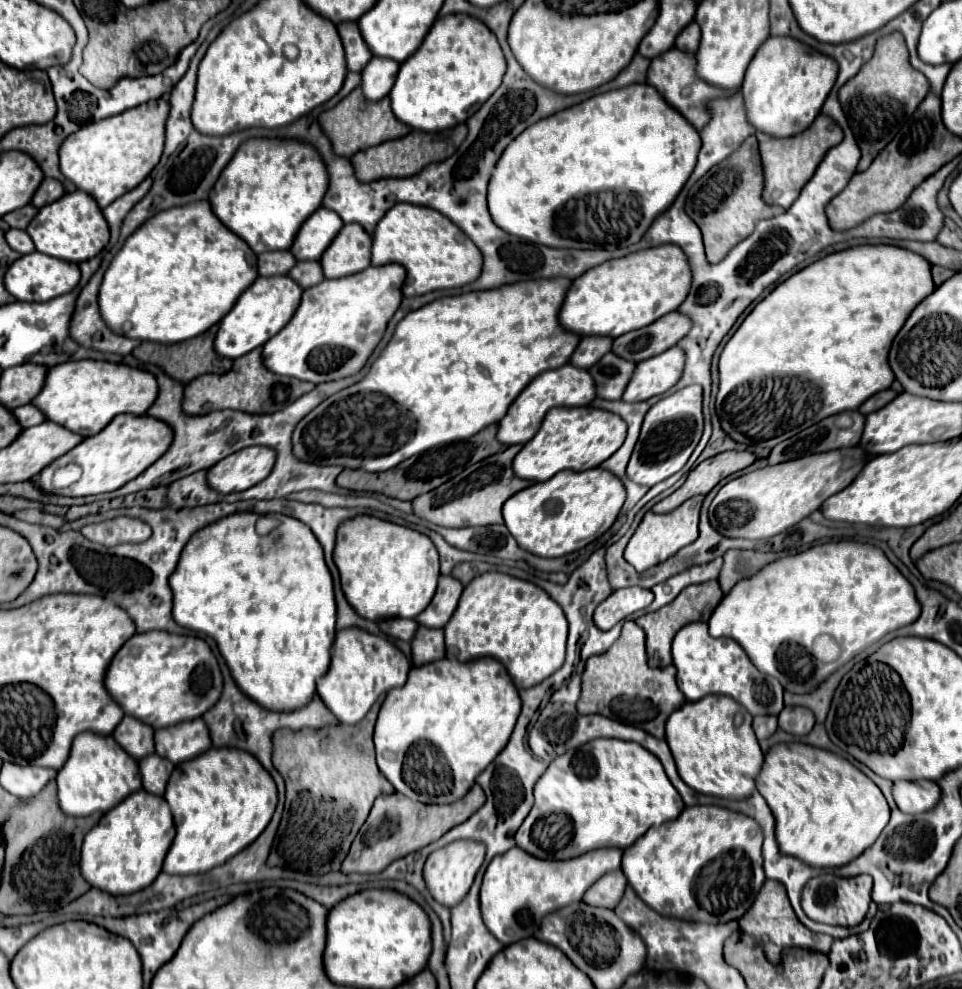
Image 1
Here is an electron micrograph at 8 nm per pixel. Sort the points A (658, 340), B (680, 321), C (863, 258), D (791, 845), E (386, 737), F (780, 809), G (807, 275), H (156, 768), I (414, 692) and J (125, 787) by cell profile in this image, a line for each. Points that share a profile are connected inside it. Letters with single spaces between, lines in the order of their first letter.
A B
C G
D F
E I
H
J

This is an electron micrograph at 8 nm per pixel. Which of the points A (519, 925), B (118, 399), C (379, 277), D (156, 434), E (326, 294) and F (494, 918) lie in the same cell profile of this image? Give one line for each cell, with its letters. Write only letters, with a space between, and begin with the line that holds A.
A F
B
C E
D

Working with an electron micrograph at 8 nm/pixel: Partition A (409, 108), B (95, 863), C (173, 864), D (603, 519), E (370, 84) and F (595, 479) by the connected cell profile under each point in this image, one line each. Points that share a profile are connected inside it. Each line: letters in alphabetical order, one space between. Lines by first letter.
A
B
C
D F
E

